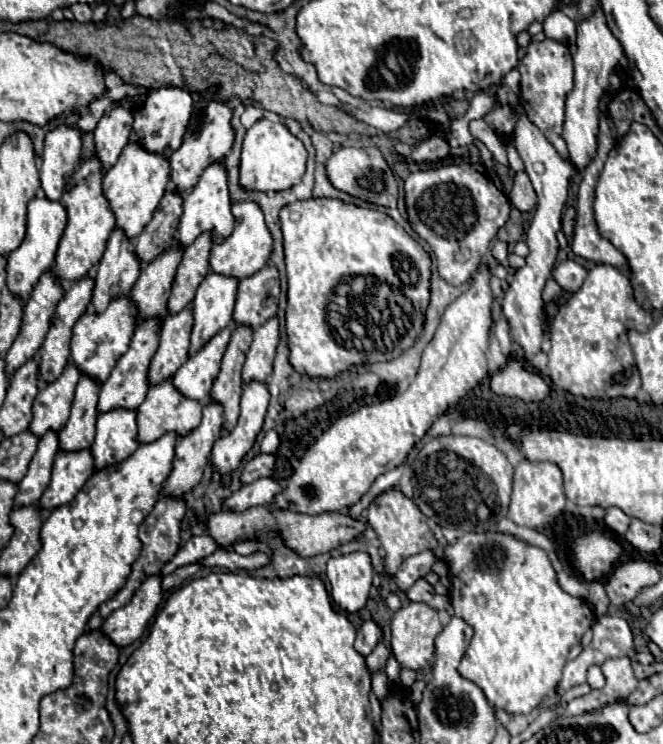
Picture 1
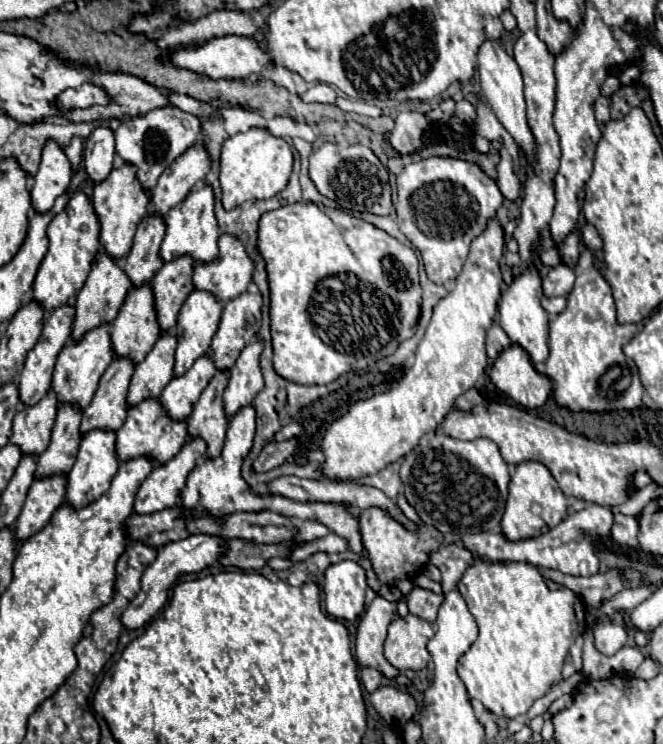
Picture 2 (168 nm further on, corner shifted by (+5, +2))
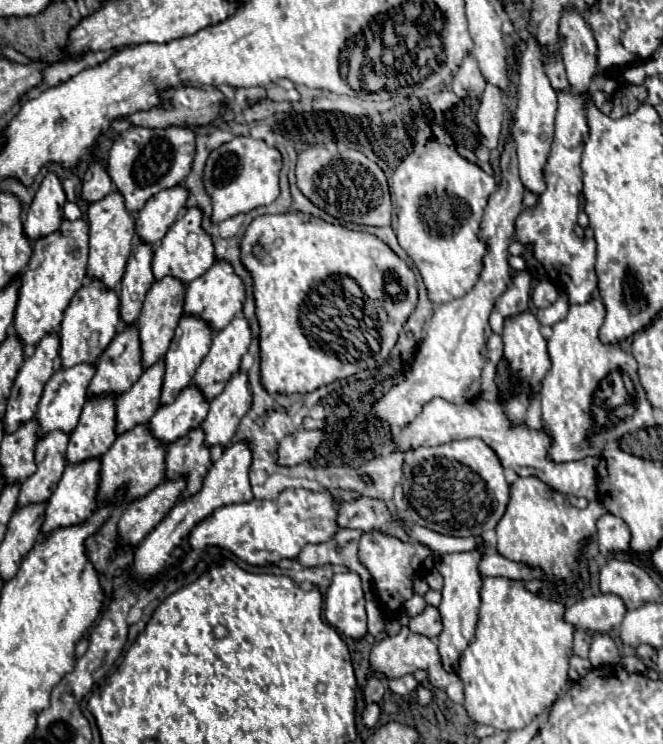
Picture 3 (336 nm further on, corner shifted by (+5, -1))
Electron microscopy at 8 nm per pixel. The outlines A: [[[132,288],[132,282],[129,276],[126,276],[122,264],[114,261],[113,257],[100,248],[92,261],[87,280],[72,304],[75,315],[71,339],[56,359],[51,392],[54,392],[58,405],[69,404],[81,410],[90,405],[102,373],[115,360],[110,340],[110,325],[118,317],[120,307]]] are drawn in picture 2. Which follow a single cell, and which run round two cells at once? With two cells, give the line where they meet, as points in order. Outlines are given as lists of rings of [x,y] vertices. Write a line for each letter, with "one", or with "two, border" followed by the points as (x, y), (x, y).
A: two, border (109, 325), (104, 323), (94, 327), (78, 340), (70, 339)

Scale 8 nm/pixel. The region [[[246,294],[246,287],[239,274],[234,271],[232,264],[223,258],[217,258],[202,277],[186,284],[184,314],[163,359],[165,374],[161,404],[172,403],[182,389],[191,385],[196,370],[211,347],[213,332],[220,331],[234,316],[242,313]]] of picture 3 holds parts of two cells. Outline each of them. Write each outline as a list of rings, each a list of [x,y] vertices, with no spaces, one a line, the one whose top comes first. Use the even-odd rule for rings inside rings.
[[[217,258],[206,274],[186,284],[184,313],[196,315],[207,321],[213,331],[220,331],[234,319],[234,316],[242,313],[246,294],[244,282],[234,271],[232,264],[223,258]]]
[[[188,313],[182,314],[178,327],[175,329],[174,338],[172,338],[170,347],[163,359],[165,362],[165,374],[162,385],[161,404],[172,403],[175,396],[178,396],[182,389],[191,385],[196,370],[202,364],[204,356],[211,347],[213,332],[210,324],[204,321],[204,319],[196,317],[196,315],[189,315]]]

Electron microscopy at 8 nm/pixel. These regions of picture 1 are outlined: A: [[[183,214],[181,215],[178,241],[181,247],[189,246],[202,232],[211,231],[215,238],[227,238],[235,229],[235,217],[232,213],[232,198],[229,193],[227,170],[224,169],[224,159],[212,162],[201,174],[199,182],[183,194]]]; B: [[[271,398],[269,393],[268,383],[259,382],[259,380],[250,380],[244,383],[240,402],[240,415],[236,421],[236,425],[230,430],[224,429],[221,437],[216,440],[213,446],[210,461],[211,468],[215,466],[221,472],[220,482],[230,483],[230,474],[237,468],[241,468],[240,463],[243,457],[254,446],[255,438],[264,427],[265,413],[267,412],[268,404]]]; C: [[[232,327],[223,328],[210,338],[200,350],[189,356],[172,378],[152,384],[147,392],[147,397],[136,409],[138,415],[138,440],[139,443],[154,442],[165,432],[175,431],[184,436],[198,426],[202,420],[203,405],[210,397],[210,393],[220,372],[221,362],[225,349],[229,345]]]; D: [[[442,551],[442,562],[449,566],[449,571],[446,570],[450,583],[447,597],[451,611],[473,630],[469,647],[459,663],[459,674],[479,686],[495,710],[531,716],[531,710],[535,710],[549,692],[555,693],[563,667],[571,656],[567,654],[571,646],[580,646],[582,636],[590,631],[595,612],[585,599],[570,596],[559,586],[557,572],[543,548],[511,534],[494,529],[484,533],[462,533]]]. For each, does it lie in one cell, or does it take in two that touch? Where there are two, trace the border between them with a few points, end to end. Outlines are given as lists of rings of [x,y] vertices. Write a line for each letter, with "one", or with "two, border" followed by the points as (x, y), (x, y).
A: one
B: one
C: two, border (172, 378), (172, 383), (182, 393), (192, 399), (203, 402)
D: one

